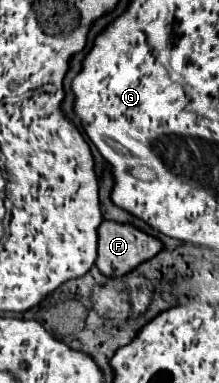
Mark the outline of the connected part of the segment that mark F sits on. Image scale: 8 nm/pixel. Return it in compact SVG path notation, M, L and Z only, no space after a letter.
M104 220L98 228L96 268L104 276L124 276L138 264L160 252L162 244L154 236L130 226Z

